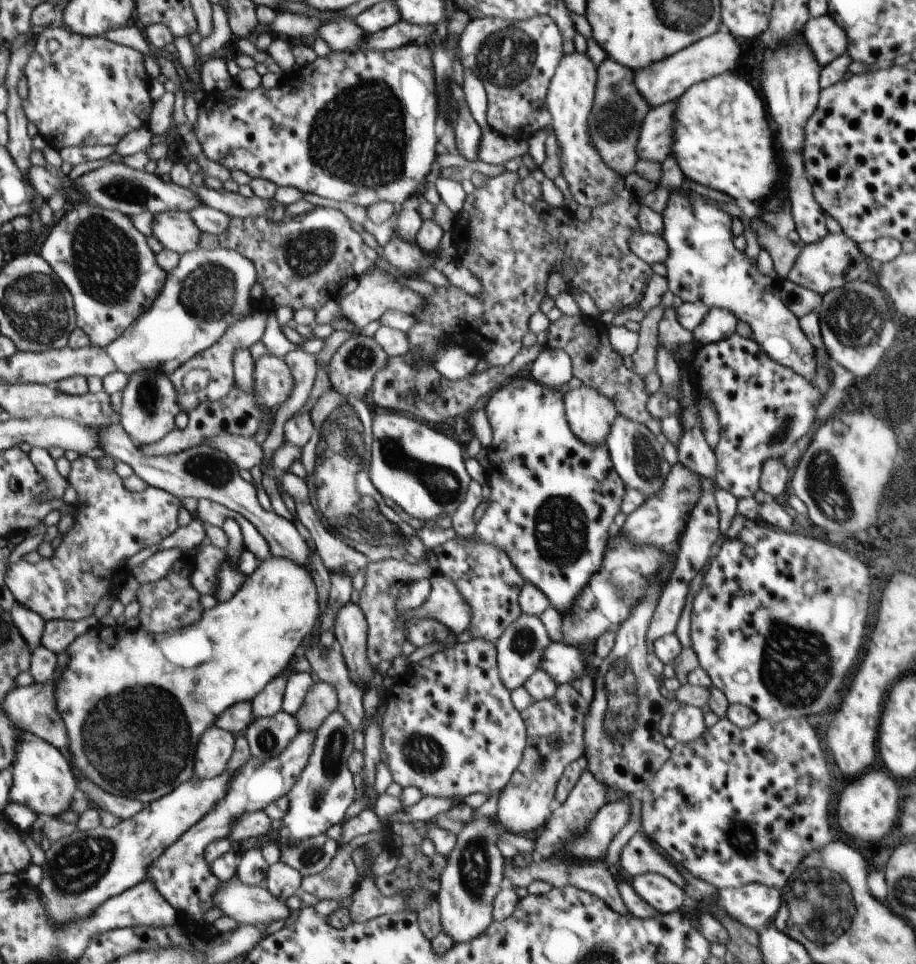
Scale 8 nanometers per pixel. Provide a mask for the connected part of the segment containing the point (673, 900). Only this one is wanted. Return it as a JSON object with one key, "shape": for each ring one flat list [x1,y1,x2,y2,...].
{"shape":[[658,873,635,876,631,885,642,900,662,915,682,908,688,899,684,889]]}

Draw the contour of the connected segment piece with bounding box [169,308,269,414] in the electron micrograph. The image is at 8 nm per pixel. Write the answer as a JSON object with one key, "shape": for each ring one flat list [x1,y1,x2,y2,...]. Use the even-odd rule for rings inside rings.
{"shape":[[263,308,260,312,255,310,255,314,251,318,232,325,218,344,214,344,206,353,195,356,182,368,176,370,172,376,169,376,176,386,178,404,184,412,190,414,204,401,219,401,231,393,231,390,237,386,236,353,240,349,252,348,256,342,260,342,264,338,266,326,268,326,268,315]]}

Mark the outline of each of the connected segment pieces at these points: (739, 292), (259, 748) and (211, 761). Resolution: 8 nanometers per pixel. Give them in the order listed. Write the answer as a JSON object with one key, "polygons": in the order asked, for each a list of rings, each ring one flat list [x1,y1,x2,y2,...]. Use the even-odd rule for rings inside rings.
{"polygons":[[[693,192,683,195,672,193,662,214,664,225,662,237,669,246,669,258,664,262,669,289,684,303,703,302,712,309,729,310,739,321,750,325,752,338,770,358,810,380,817,373,814,345,808,340,807,334,804,334,799,318,783,303,782,281,775,274,761,273,756,260,748,258,744,251,741,252,734,247,732,243,734,236,731,231,733,218,729,213,715,204,710,204,708,199,695,198,695,195]],[[284,710,273,717,256,718,246,732,253,754,260,758,278,758,302,732,296,715]],[[217,724,203,734,197,753,196,776,215,779,227,772,237,749,238,736]]]}

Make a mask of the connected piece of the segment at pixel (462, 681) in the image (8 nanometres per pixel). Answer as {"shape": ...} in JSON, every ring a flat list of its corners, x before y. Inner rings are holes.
{"shape":[[472,639,467,643,459,643,452,649,438,651,431,656,425,657,419,662,411,663,407,666,405,672,393,678,393,685,389,689,384,689,384,696,388,708,381,722,382,745,387,752,387,766,391,772,394,782,402,787,416,786,422,791,424,796,464,798,475,792,498,793,511,782,510,776,515,774,518,764,521,764,522,752,526,746,526,728,524,728,523,715,510,702,510,692,508,687,504,686,498,668,498,650,493,642,486,639]]}

